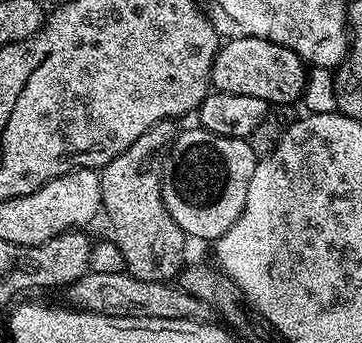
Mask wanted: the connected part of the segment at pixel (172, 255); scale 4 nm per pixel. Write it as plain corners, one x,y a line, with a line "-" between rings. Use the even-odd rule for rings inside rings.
170,120
155,124
147,128
147,132
143,132
143,136
139,136
139,140
135,140
135,144
127,148
127,152
115,156
115,160
111,160
100,171
101,205
104,217
109,217
109,222
113,225
111,240
117,245
119,252
123,252
127,273
139,280
172,283
180,275
187,262
185,259
187,235
179,228
179,224
175,224
175,220
171,220
171,212
167,212
161,195
163,159
178,133
179,126
176,121

